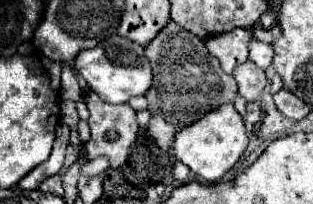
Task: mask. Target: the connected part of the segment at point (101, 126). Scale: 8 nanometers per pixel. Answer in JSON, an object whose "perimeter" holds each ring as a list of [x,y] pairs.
{"perimeter":[[[87,88],[87,98],[85,104],[91,112],[89,116],[89,126],[91,126],[91,140],[85,144],[85,152],[87,158],[97,158],[97,156],[105,156],[109,160],[109,168],[119,168],[127,156],[129,156],[129,148],[131,144],[137,140],[137,132],[139,132],[139,122],[137,122],[137,114],[129,104],[119,104],[119,106],[111,106],[105,104],[103,100],[97,98],[95,92],[91,92]]]}

